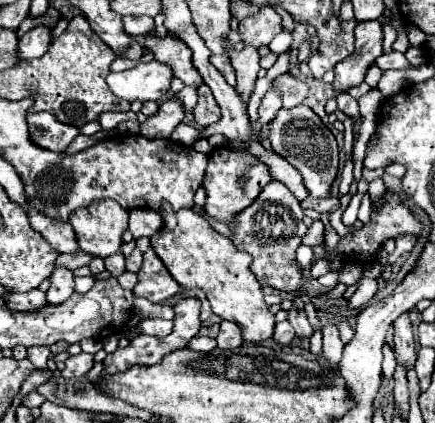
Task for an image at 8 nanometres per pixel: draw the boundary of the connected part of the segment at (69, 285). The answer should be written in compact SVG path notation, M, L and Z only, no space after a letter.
M57 269L51 273L51 287L47 289L47 303L63 303L73 293L73 273L69 269Z

